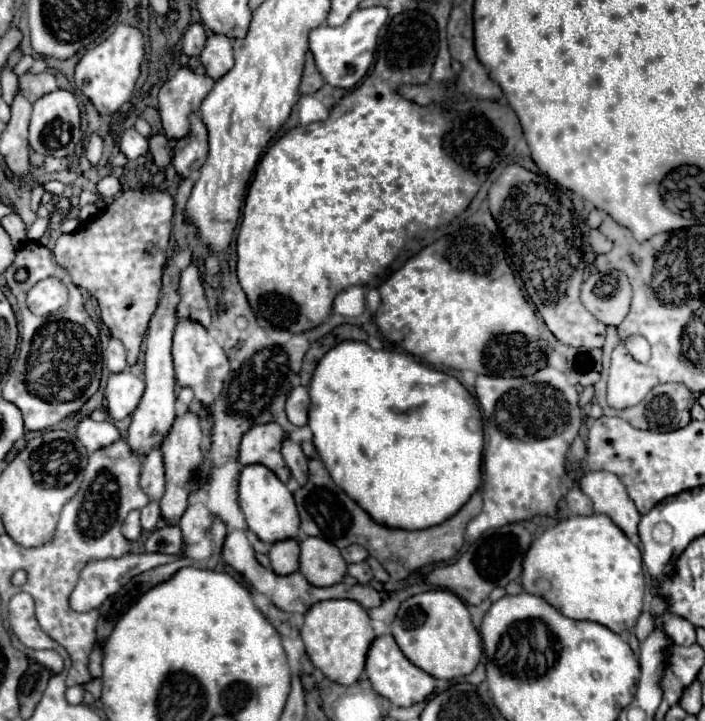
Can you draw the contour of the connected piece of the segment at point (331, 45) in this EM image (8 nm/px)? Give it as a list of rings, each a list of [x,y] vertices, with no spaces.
[[[369,7],[369,9],[357,9],[341,27],[329,27],[323,23],[311,31],[309,49],[315,55],[315,65],[321,77],[331,87],[351,91],[367,75],[377,47],[377,33],[385,23],[385,19],[387,19],[385,7]]]

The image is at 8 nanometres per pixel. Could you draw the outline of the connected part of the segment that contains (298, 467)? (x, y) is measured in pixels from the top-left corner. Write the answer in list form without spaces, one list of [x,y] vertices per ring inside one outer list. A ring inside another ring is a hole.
[[[287,439],[287,441],[283,443],[281,453],[283,453],[283,457],[285,457],[285,461],[287,461],[289,469],[291,469],[291,475],[293,475],[293,477],[295,477],[295,481],[303,487],[303,485],[307,483],[309,469],[307,469],[307,457],[303,455],[301,447],[299,447],[295,441]]]

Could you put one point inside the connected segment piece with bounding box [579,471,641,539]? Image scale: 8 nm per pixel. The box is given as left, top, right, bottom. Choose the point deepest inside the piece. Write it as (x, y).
(609, 496)

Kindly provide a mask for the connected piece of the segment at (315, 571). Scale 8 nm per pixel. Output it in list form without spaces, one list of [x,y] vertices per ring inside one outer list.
[[[307,537],[301,541],[301,565],[299,571],[315,587],[331,587],[343,581],[347,563],[339,549],[321,537]]]

